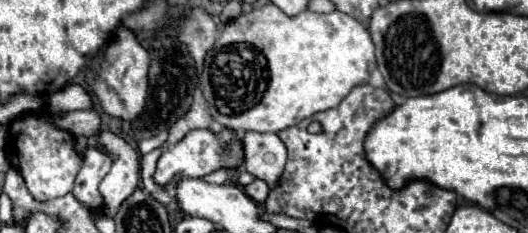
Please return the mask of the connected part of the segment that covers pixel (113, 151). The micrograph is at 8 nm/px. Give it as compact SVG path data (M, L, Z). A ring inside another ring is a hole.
M111 131L99 133L99 147L109 151L109 155L115 159L111 171L105 175L99 187L105 199L105 215L115 215L119 205L139 187L141 153L137 151L137 147L129 145Z

